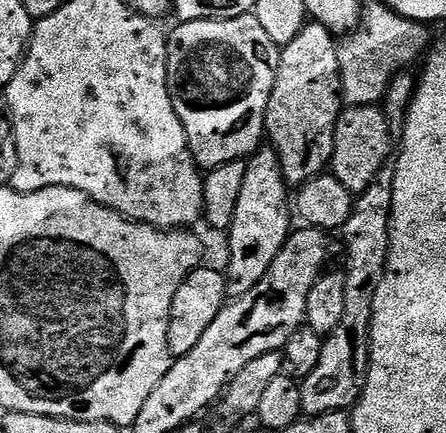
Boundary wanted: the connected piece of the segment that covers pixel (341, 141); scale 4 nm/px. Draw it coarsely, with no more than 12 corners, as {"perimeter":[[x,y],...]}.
{"perimeter":[[348,105],[330,171],[361,195],[389,162],[394,132],[379,106]]}

